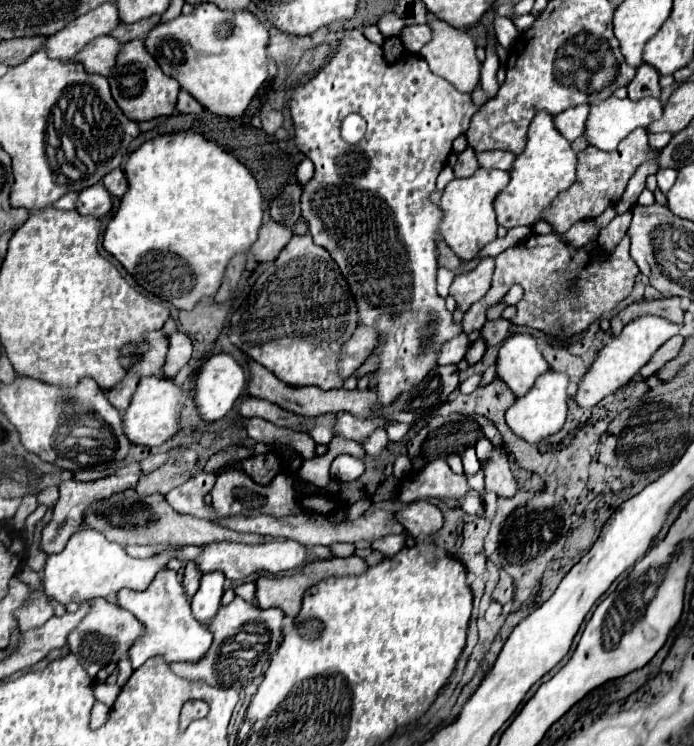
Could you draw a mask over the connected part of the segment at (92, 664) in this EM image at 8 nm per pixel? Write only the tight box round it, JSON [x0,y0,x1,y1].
[68,598,144,678]

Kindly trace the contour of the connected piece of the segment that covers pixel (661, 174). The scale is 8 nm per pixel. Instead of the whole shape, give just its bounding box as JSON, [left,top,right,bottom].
[656,168,676,194]

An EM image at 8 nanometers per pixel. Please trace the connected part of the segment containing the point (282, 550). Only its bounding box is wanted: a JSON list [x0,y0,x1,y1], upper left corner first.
[196,538,310,580]

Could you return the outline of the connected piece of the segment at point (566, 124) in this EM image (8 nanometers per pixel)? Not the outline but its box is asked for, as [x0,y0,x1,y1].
[554,104,590,142]

